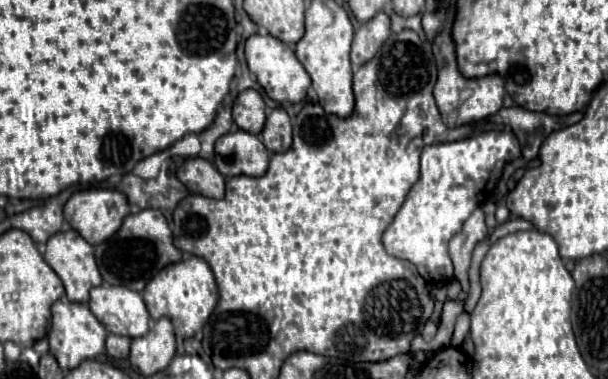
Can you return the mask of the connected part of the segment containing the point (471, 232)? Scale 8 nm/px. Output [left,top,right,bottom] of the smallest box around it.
[449,207,487,293]

